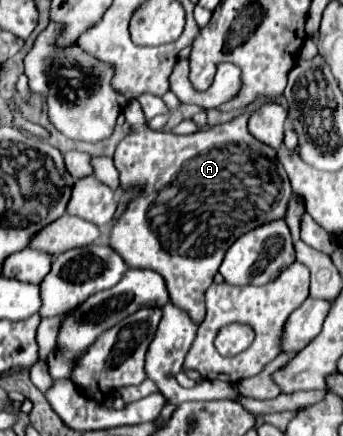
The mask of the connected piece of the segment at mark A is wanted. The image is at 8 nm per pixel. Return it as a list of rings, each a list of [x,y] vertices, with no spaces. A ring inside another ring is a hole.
[[[136,100],[124,108],[126,122],[132,124],[132,132],[118,144],[114,154],[114,164],[120,172],[120,188],[142,186],[142,196],[130,204],[126,216],[112,224],[110,246],[132,266],[150,268],[166,280],[170,300],[180,308],[186,308],[190,316],[200,324],[204,308],[204,292],[212,284],[226,250],[246,232],[286,218],[286,206],[290,202],[292,190],[290,180],[274,150],[248,132],[250,112],[236,116],[226,124],[218,124],[196,134],[176,136],[154,132],[146,126],[144,112]]]

